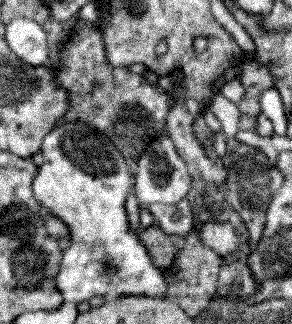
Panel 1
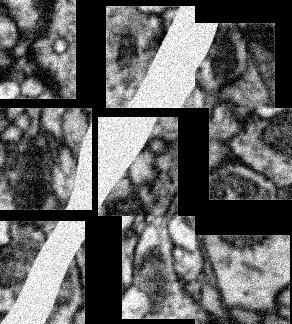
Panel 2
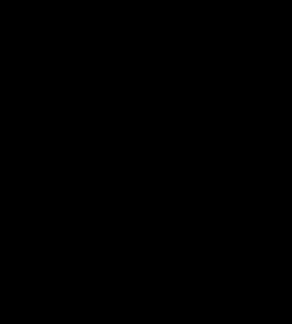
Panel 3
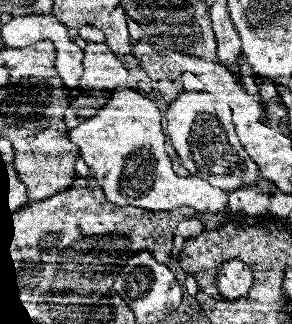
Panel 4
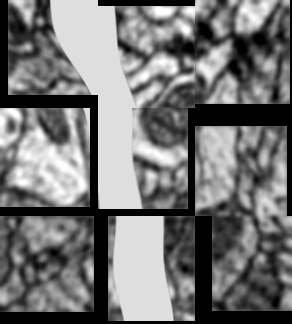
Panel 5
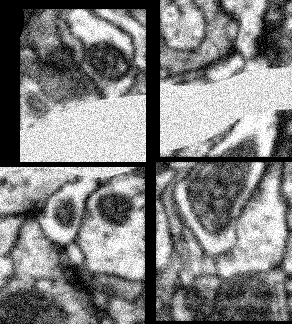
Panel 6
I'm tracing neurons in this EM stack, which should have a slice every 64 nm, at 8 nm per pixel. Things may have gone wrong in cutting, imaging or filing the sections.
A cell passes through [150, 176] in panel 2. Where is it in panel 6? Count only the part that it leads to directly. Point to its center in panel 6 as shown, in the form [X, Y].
[120, 242]

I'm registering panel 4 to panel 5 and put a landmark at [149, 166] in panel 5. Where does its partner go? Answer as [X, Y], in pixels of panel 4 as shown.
[176, 108]

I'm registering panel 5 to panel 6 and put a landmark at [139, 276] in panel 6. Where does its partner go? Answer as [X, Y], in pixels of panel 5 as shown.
[57, 192]

